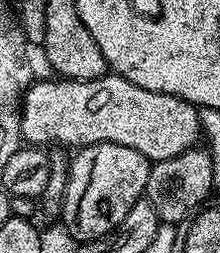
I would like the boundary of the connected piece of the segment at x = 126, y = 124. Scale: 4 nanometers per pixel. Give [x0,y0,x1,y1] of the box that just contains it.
[20,72,201,163]

